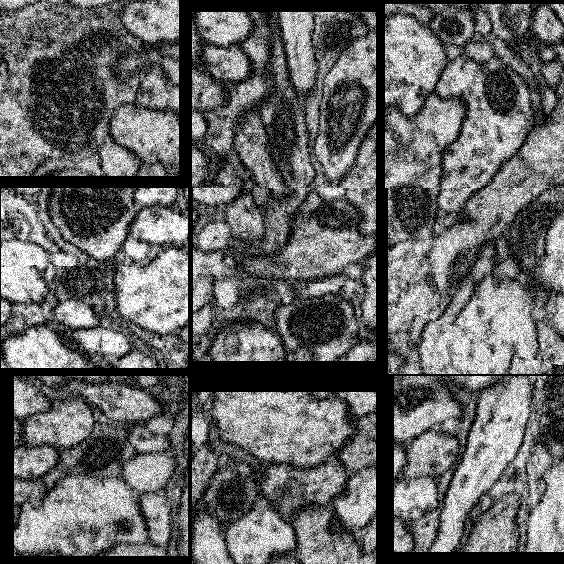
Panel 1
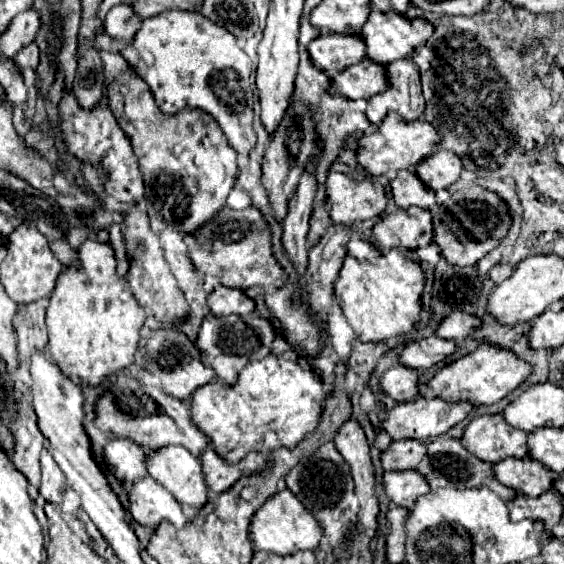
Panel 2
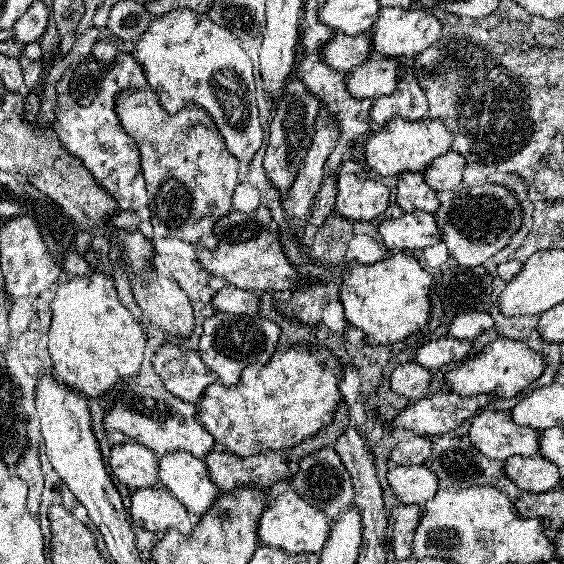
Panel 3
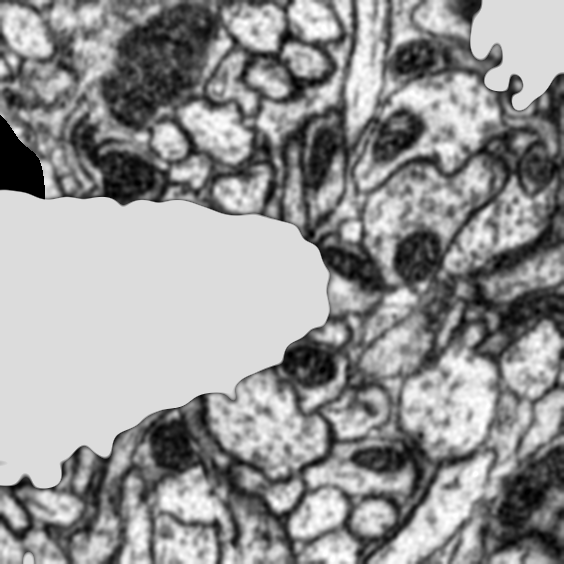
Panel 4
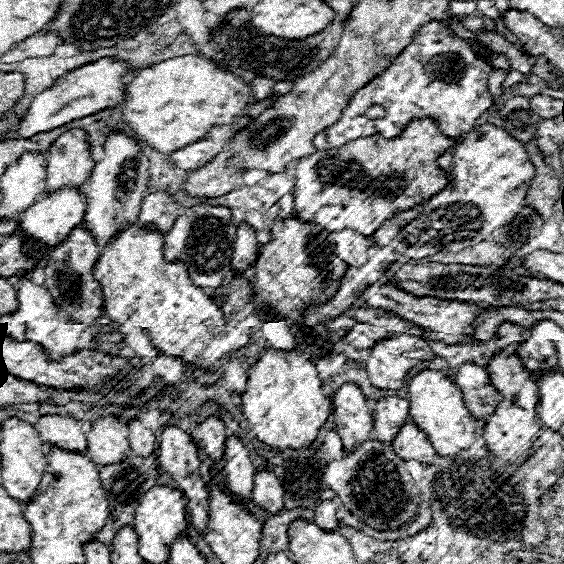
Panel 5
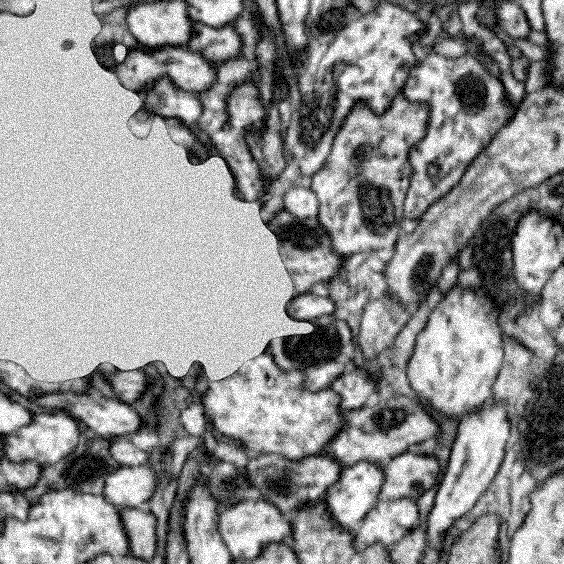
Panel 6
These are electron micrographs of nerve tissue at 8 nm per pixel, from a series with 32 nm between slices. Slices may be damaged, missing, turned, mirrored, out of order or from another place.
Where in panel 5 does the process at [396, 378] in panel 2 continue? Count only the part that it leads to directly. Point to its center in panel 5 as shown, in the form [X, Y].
[211, 437]

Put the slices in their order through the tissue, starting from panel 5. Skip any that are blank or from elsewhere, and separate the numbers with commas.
5, 6, 1, 3, 4, 2

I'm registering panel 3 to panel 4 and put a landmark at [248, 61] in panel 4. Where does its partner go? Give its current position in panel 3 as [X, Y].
[393, 70]

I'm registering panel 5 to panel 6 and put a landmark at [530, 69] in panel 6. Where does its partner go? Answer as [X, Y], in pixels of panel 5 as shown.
[469, 8]

